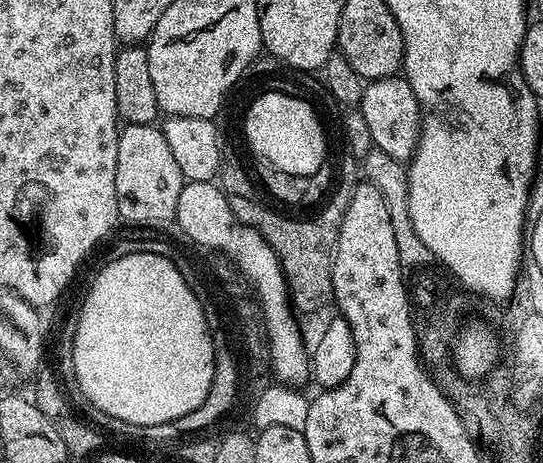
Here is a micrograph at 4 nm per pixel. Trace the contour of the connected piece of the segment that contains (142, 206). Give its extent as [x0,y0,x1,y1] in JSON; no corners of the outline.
[115,124,185,225]

